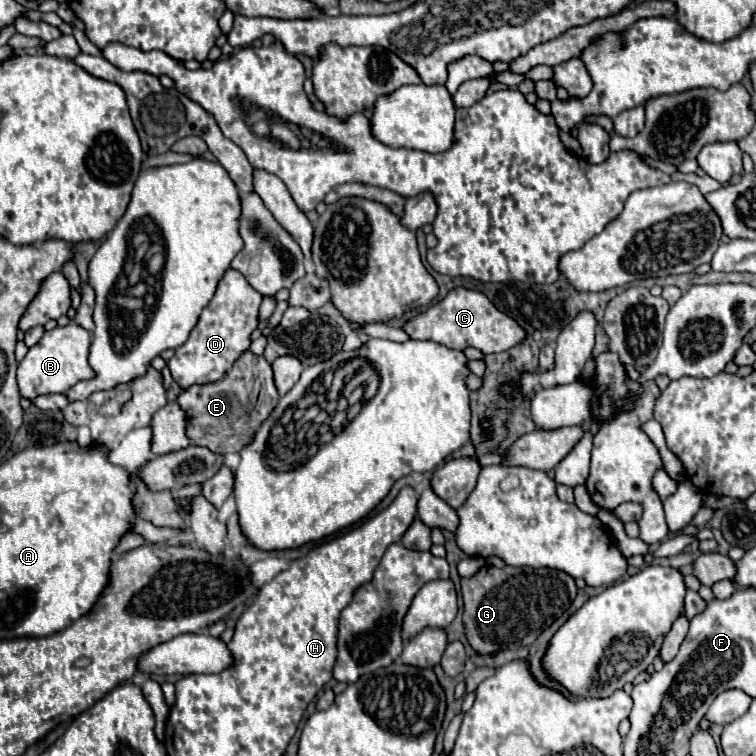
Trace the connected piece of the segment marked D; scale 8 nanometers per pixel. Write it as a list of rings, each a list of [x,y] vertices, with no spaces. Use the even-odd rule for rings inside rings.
[[[227,270],[217,284],[217,292],[211,302],[203,308],[199,322],[189,332],[185,344],[175,350],[175,356],[167,362],[173,374],[173,380],[181,388],[191,384],[207,384],[221,380],[231,364],[239,358],[241,352],[249,350],[249,334],[257,328],[257,310],[261,304],[261,294],[249,286],[245,276],[235,270]]]

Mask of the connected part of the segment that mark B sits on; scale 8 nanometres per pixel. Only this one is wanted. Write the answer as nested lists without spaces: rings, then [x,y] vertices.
[[[75,322],[45,332],[43,338],[35,346],[31,346],[25,358],[17,364],[19,394],[33,402],[37,396],[67,392],[79,380],[91,378],[93,370],[87,362],[89,346],[91,346],[91,334],[85,328],[79,328]]]

